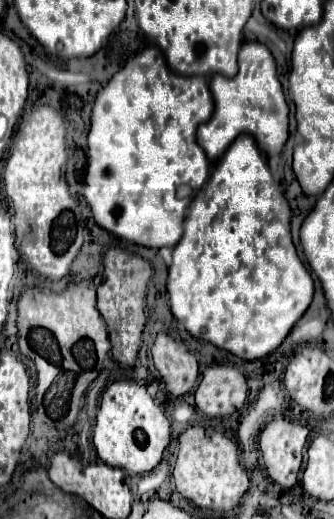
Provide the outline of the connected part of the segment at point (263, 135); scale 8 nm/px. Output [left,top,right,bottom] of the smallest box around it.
[197,43,289,161]

